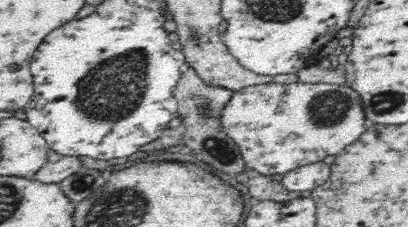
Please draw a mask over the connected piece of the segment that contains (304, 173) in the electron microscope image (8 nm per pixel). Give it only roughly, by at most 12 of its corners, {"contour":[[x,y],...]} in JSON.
{"contour":[[317,162],[287,172],[285,190],[305,194],[327,182],[330,166]]}

